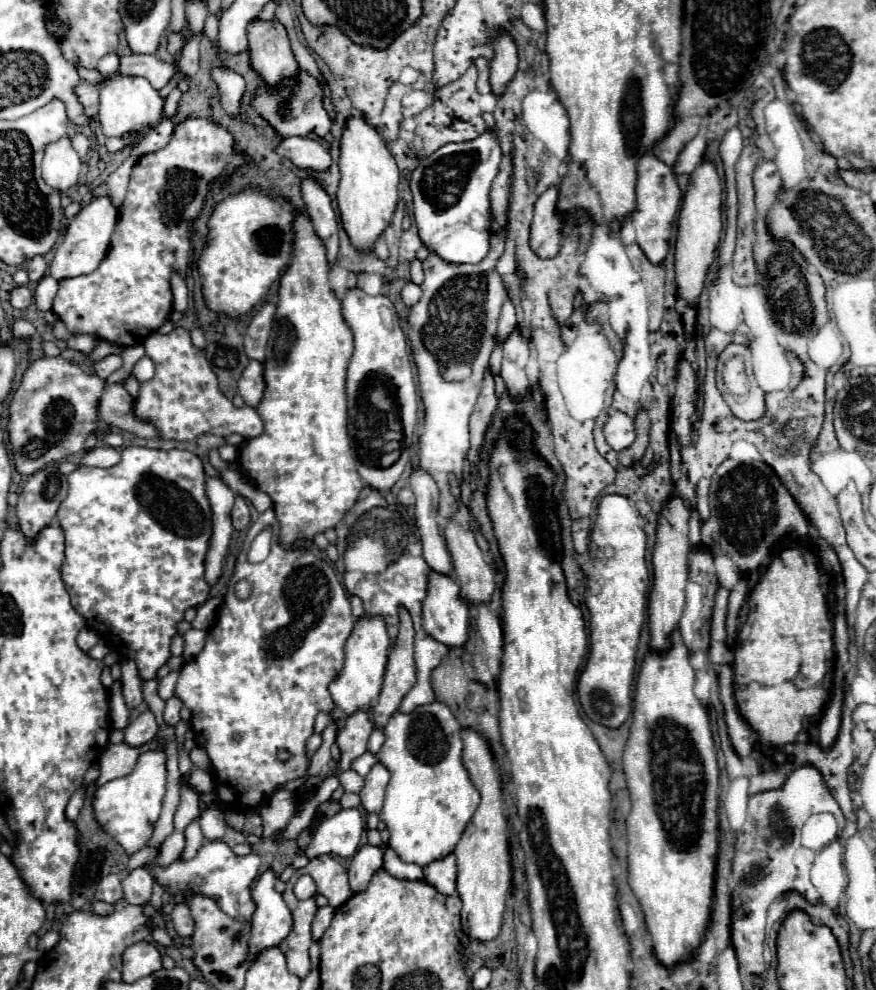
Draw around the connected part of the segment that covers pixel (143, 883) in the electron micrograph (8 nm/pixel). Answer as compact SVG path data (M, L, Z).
M137 868L123 878L123 892L129 904L137 906L147 904L151 900L151 888L153 888L153 878L145 868Z

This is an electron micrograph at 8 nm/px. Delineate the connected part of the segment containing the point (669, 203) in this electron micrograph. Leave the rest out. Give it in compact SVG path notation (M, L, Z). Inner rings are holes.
M645 154L637 164L637 208L631 220L637 232L637 244L651 264L659 266L669 252L673 220L679 210L679 204L681 204L681 192L677 186L675 172L667 164L657 160L653 154Z

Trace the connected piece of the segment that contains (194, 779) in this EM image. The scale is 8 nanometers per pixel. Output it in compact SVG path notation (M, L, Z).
M191 766L189 770L189 786L195 790L195 792L213 792L213 776L211 772L205 772L205 770L199 770L199 766Z

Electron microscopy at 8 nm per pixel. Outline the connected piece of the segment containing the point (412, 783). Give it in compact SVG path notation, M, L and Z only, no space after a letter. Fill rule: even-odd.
M443 702L419 706L409 714L395 712L383 730L385 744L381 746L377 758L391 772L391 780L387 784L385 804L383 804L383 810L379 812L379 820L387 824L387 830L391 834L389 846L399 854L403 862L427 866L451 854L467 822L471 820L471 816L479 806L479 792L471 784L469 774L461 760L461 752L463 752L461 730L463 726Z

